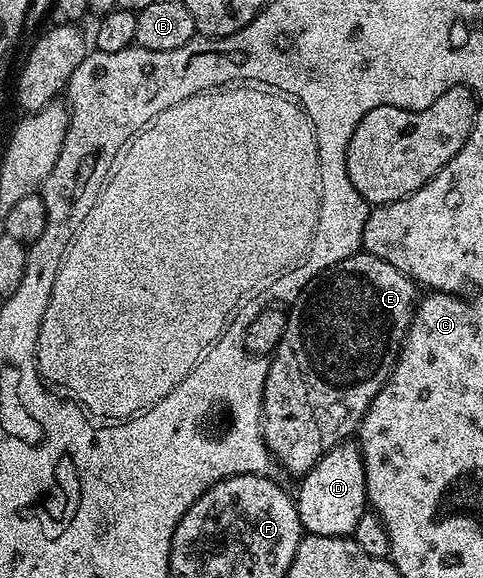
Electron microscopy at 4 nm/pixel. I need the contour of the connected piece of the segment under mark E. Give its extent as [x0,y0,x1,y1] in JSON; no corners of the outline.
[263,251,417,475]

